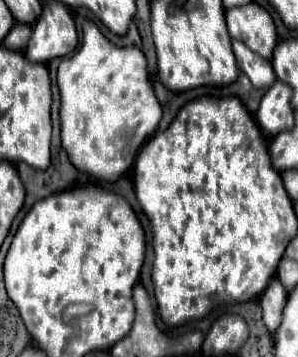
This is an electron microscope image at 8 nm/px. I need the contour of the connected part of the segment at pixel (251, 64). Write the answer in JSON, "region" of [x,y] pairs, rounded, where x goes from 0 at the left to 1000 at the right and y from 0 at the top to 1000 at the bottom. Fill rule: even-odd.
{"region":[[[779,112],[779,140],[792,157],[799,190],[839,218],[852,246],[899,246],[926,224],[913,179],[872,157],[846,151],[846,140],[832,140],[832,129],[819,129],[819,118]]]}

